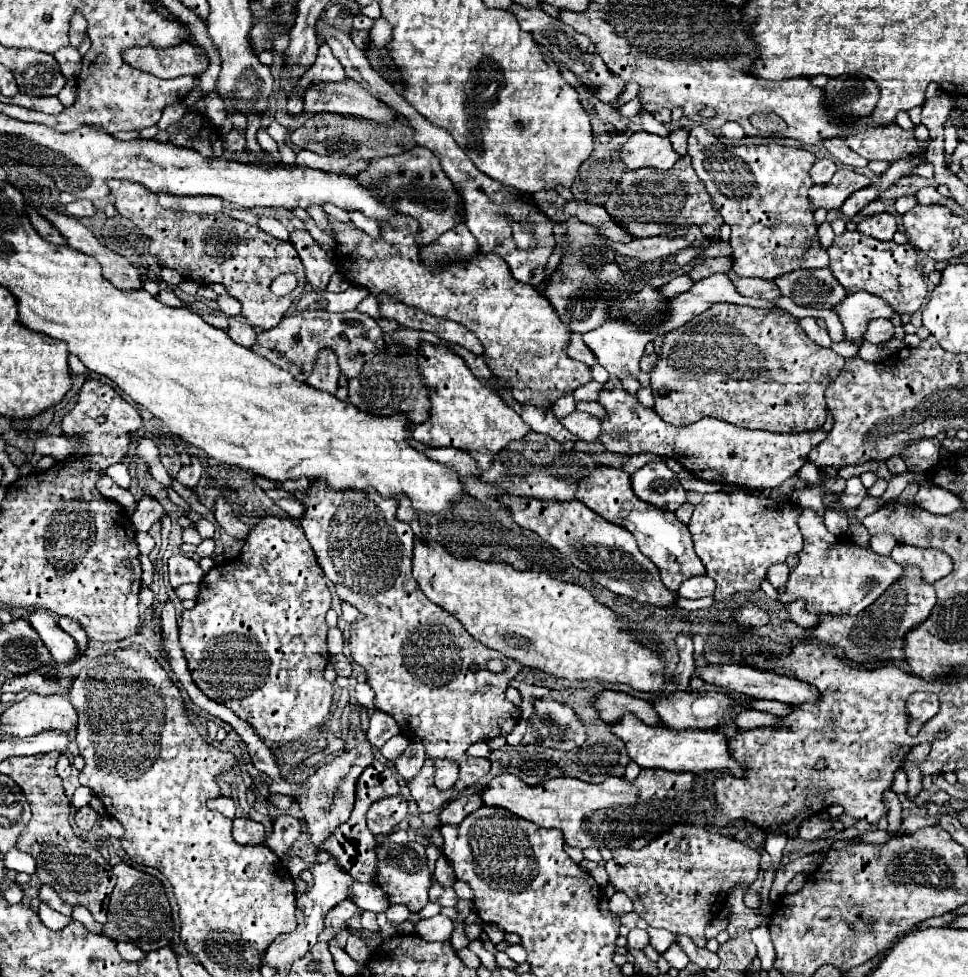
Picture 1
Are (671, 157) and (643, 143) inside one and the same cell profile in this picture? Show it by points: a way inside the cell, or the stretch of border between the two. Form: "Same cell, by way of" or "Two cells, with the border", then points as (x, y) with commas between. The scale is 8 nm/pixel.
Same cell, by way of (658, 145)

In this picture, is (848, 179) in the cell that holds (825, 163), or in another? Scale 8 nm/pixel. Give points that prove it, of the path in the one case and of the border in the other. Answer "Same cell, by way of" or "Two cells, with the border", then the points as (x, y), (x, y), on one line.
Two cells, with the border (813, 185), (827, 184), (832, 179), (832, 176), (834, 176), (836, 170), (838, 169)

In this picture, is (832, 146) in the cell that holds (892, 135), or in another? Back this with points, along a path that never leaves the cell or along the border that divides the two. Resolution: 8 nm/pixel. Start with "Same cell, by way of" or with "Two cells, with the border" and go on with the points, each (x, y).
Two cells, with the border (843, 137), (844, 142), (856, 154), (859, 154), (860, 156), (862, 156), (862, 158), (866, 158), (866, 160), (869, 161)

